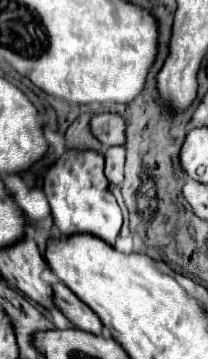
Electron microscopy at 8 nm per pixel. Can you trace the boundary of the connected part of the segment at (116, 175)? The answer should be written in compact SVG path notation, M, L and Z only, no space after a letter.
M110 147L106 153L106 179L114 185L120 185L124 181L124 163L126 163L126 149L124 147Z

